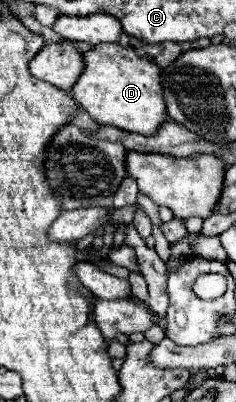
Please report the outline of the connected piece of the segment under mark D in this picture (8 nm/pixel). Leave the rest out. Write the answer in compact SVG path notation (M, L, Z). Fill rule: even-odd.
M98 43L94 49L82 53L82 59L84 71L70 91L76 103L102 125L114 125L130 133L154 135L162 121L166 121L160 67L148 57L138 57L132 47L122 47L118 43Z

